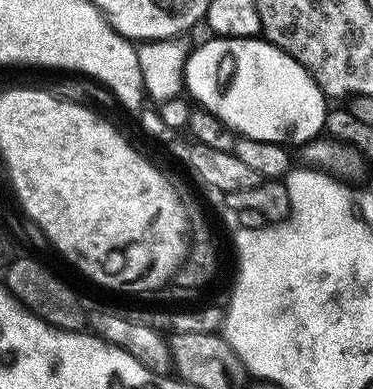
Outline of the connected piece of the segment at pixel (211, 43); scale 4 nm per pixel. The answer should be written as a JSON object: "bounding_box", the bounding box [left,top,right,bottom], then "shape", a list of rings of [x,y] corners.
{"bounding_box":[183,37,329,145],"shape":[[[211,37],[208,40],[208,43],[201,44],[196,51],[194,48],[187,56],[187,68],[183,71],[185,91],[192,100],[195,98],[199,102],[196,104],[202,110],[208,111],[210,115],[216,115],[224,128],[232,132],[235,130],[236,136],[245,139],[269,141],[280,145],[286,144],[286,139],[290,135],[297,139],[297,142],[303,143],[324,130],[329,110],[328,100],[310,73],[300,63],[293,61],[289,53],[277,49],[262,37],[249,39]]]}

